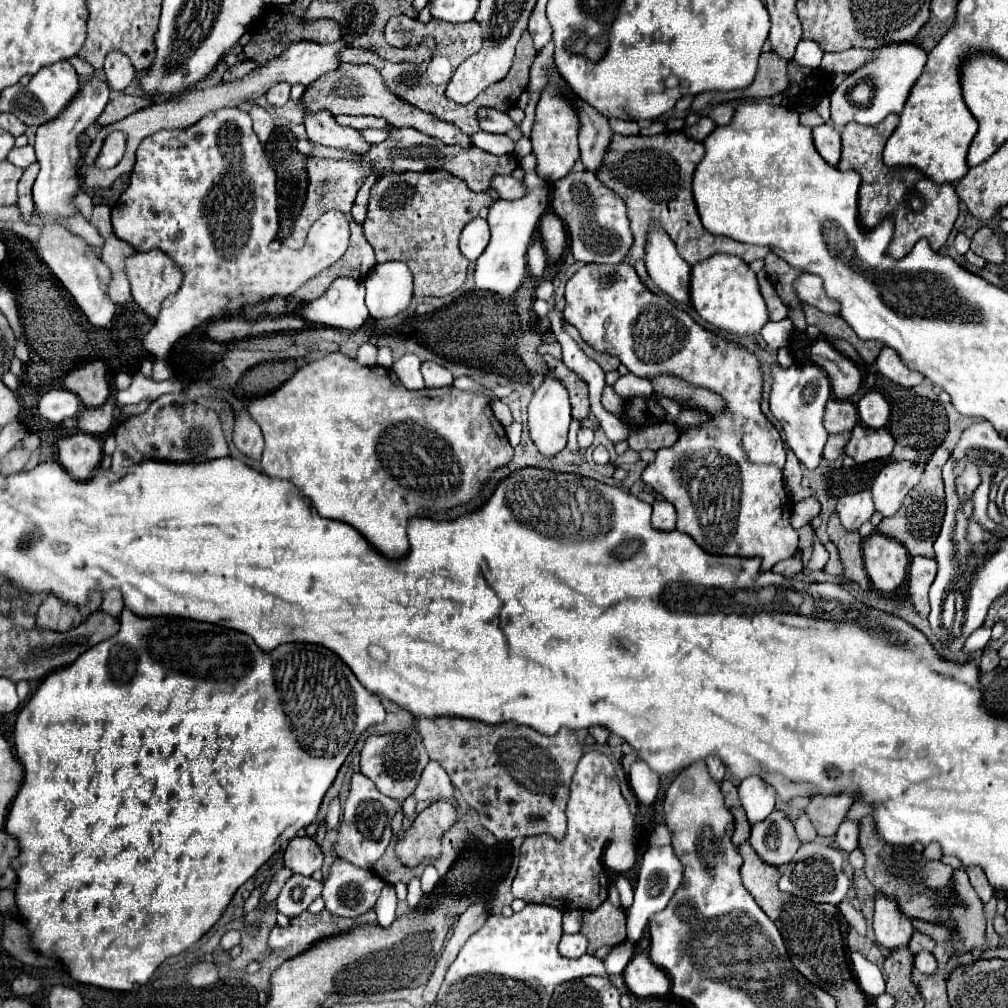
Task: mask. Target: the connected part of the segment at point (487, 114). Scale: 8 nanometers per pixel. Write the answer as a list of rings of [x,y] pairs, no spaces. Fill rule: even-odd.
[[[482,109],[478,115],[480,115],[480,127],[486,133],[508,133],[510,129],[518,127],[518,123],[514,123],[506,113],[500,111]]]

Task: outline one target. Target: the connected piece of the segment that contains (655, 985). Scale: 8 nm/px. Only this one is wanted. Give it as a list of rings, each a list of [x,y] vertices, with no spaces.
[[[636,955],[624,969],[624,981],[636,997],[662,997],[670,991],[668,975],[648,955]]]

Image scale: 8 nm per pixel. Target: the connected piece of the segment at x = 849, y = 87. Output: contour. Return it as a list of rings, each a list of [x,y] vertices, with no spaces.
[[[888,43],[876,47],[872,51],[870,61],[858,67],[832,91],[830,95],[832,123],[840,127],[844,127],[850,121],[856,121],[860,125],[876,125],[890,113],[900,115],[914,83],[918,81],[926,67],[926,59],[928,59],[926,51],[914,43]]]

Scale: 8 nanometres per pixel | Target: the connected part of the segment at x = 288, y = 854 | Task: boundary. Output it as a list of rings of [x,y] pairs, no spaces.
[[[296,837],[284,851],[284,867],[292,873],[312,877],[322,869],[322,851],[312,837]]]

